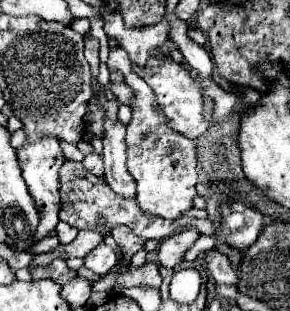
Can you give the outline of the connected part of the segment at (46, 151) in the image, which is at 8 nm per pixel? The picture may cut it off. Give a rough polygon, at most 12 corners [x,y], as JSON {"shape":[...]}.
{"shape":[[43,136],[17,150],[41,222],[37,240],[59,222],[57,186],[65,158]]}

